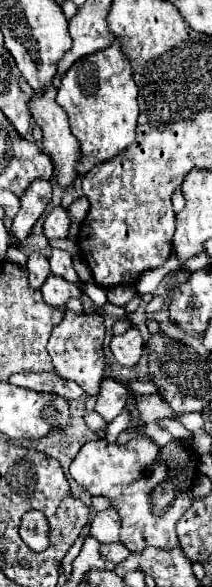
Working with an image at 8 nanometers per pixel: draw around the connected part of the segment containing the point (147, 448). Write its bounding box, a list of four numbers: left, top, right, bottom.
[69,438,191,552]

